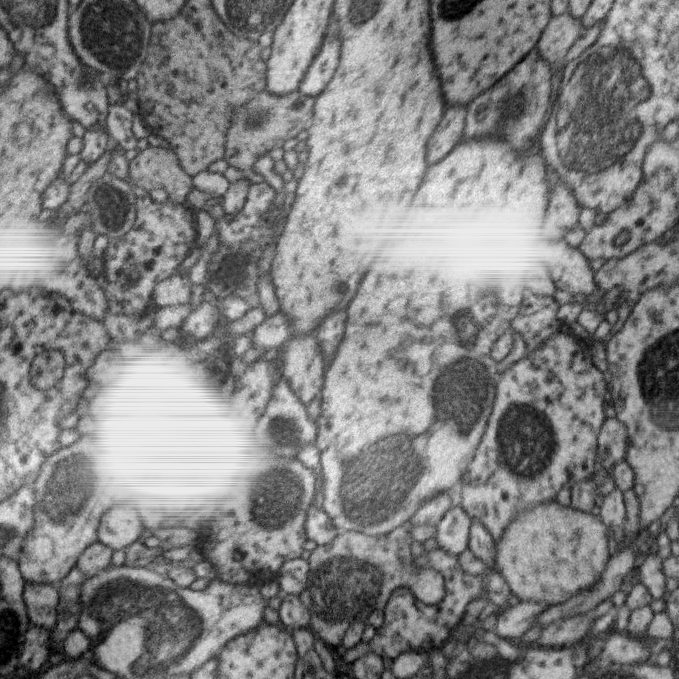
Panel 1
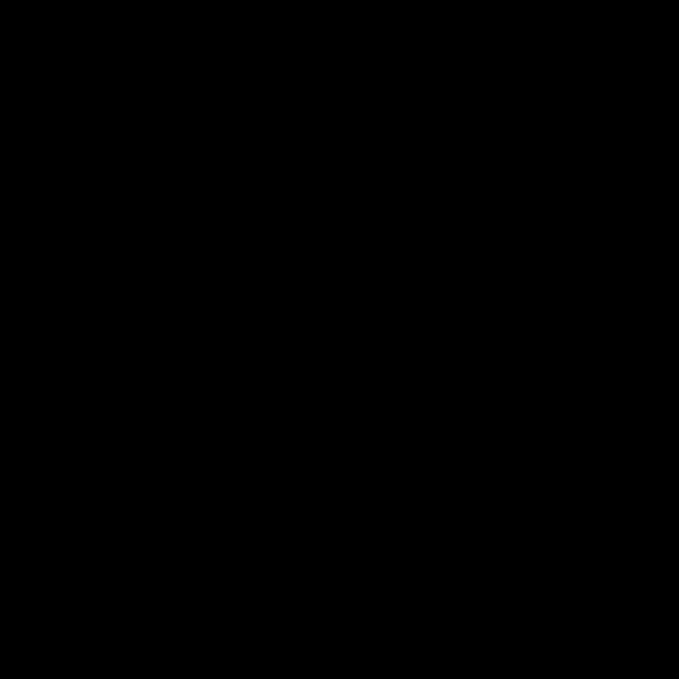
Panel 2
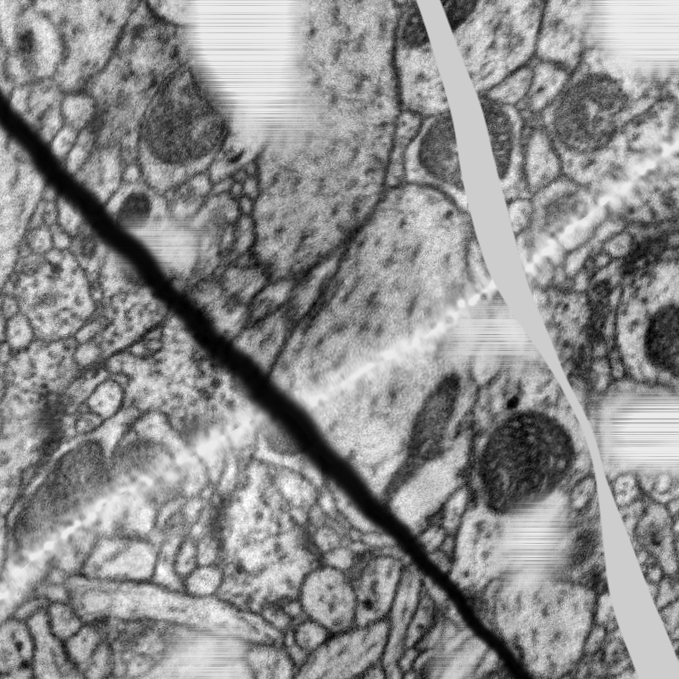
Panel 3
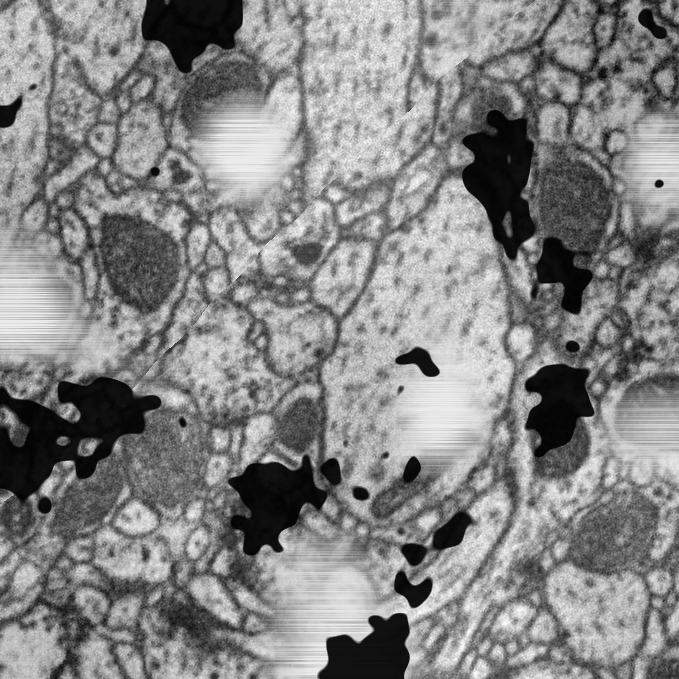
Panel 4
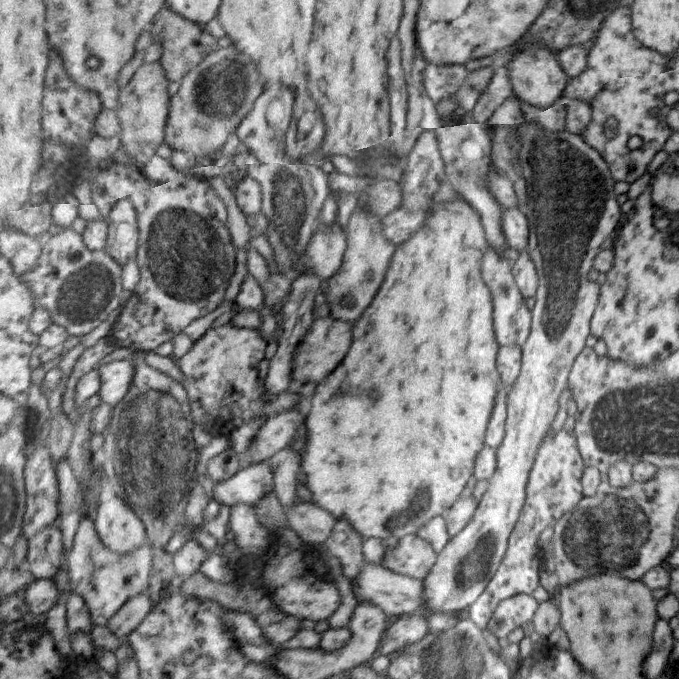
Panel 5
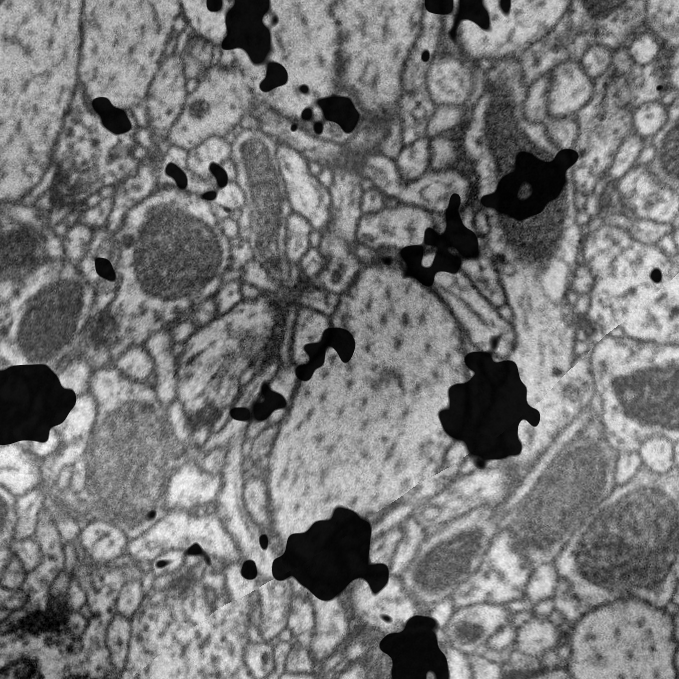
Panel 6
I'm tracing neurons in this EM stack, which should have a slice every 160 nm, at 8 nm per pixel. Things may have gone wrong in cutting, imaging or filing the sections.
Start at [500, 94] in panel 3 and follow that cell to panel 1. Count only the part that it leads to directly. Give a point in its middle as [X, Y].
[561, 35]

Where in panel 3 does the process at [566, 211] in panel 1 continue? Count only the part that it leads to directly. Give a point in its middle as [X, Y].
[544, 168]

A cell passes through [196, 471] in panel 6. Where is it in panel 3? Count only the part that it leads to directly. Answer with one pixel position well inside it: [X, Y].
[298, 491]

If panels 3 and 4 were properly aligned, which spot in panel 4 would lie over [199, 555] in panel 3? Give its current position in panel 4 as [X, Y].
[209, 549]

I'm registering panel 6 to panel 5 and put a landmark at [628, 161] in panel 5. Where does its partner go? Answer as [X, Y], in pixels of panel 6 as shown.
[603, 170]

